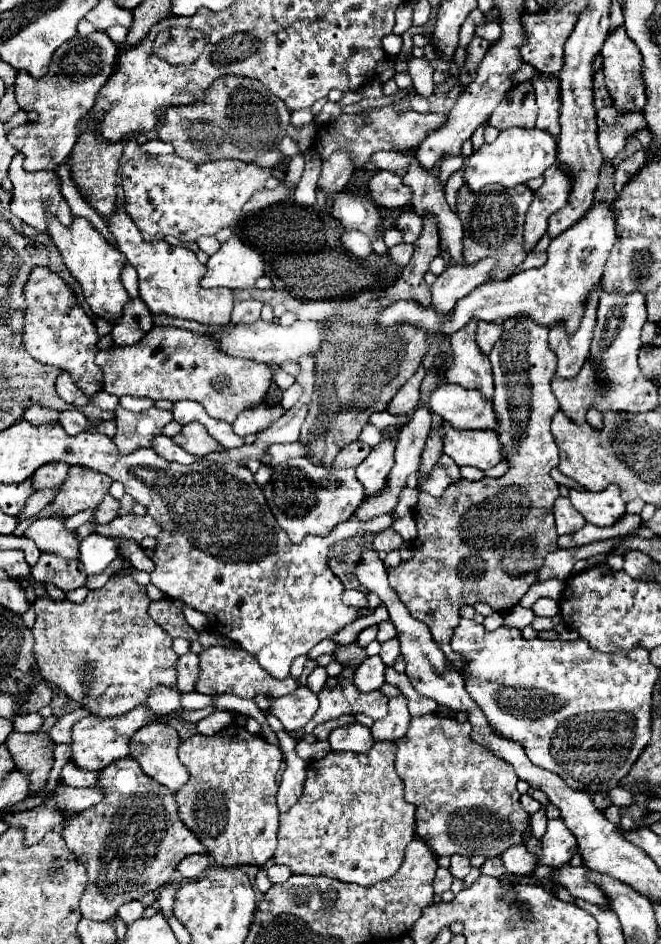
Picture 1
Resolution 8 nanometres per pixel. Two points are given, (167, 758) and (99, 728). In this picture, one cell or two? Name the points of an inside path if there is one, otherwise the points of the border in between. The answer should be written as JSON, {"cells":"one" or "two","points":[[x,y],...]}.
{"cells":"two","points":[[129,756],[131,737],[133,737],[133,735],[137,731],[139,731],[139,729],[141,729],[141,727],[157,724],[158,722],[169,723]]}

